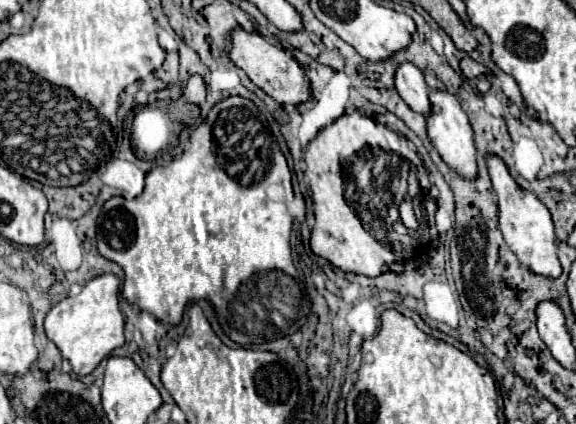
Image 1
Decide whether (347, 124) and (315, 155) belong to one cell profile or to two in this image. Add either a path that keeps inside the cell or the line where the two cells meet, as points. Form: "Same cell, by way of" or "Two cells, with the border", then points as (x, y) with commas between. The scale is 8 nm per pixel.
Same cell, by way of (338, 144)

